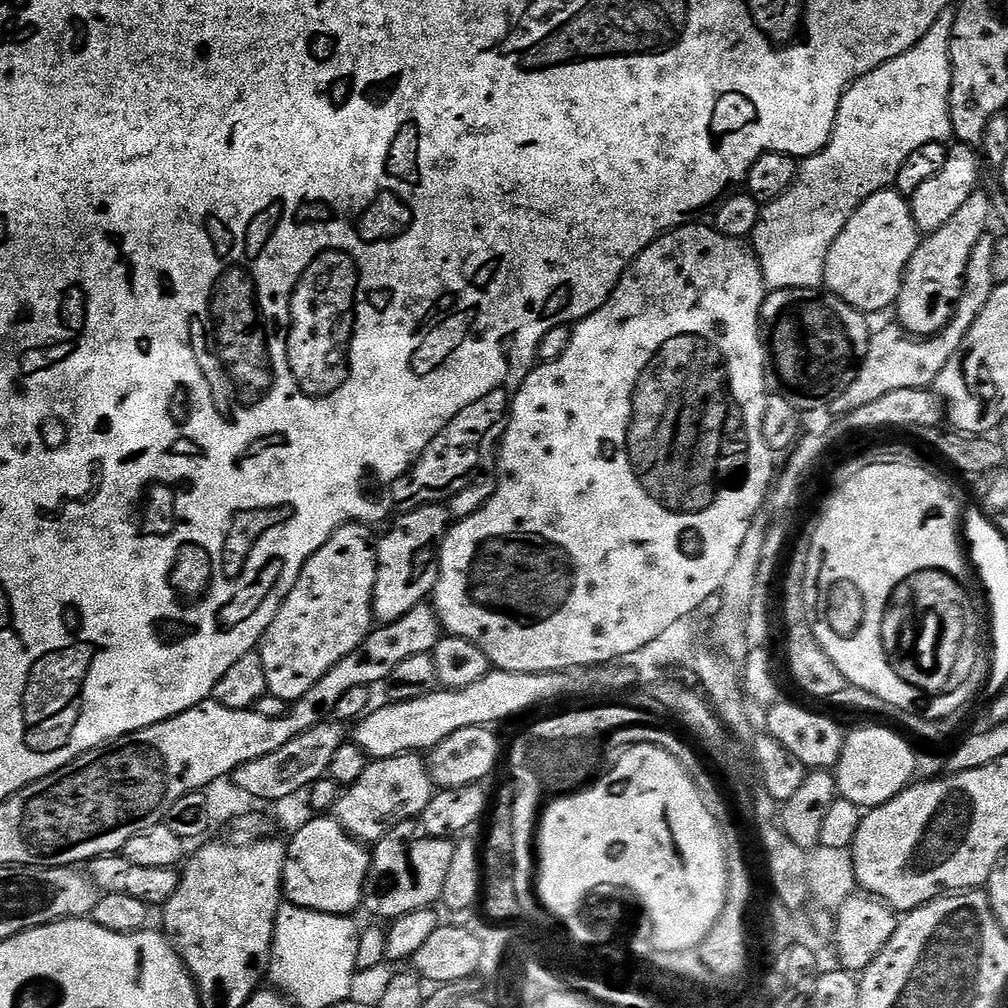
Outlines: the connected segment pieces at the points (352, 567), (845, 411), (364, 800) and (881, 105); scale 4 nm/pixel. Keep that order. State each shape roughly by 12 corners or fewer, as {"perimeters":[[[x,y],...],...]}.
{"perimeters":[[[343,524],[258,645],[302,698],[374,627],[376,544]],[[991,235],[970,254],[964,292],[934,336],[889,323],[871,333],[850,386],[830,406],[846,418],[893,390],[931,389],[994,282]],[[423,755],[372,760],[334,819],[372,846],[419,818],[434,785]],[[944,12],[854,81],[828,145],[761,207],[769,289],[826,254],[914,150],[953,139]]]}

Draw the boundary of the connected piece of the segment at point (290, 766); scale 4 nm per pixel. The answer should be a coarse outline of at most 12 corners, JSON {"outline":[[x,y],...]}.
{"outline":[[325,722],[238,765],[231,780],[269,802],[328,776],[346,742]]}

